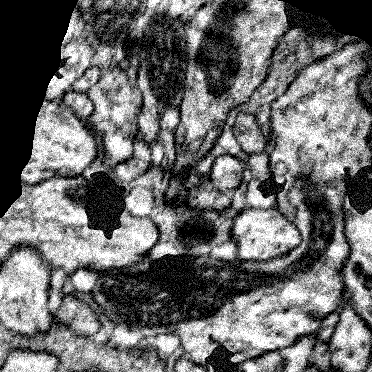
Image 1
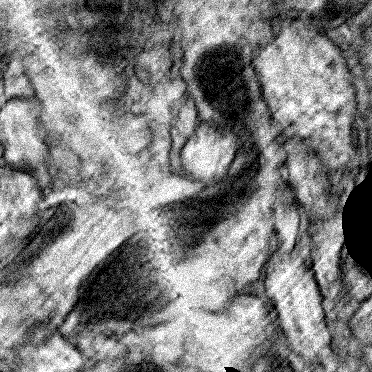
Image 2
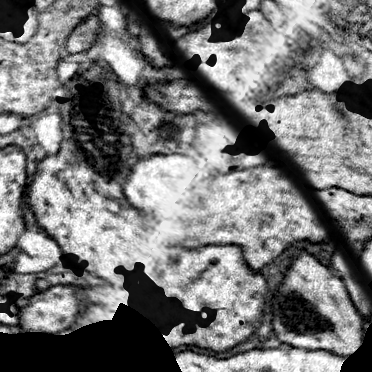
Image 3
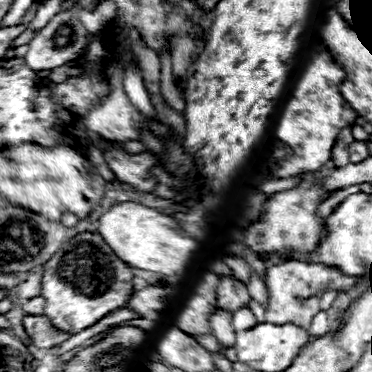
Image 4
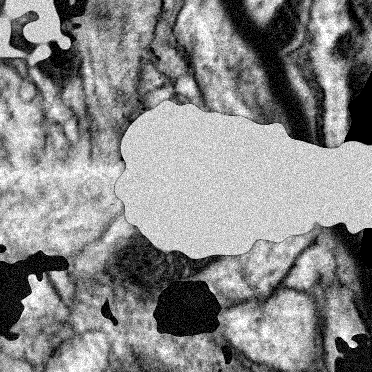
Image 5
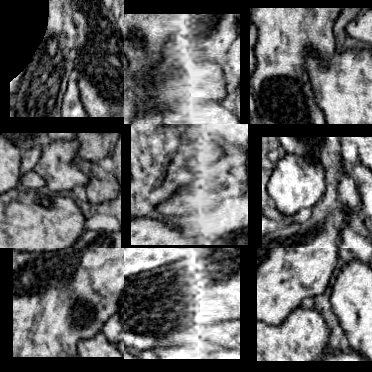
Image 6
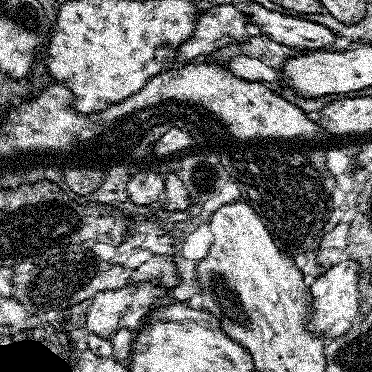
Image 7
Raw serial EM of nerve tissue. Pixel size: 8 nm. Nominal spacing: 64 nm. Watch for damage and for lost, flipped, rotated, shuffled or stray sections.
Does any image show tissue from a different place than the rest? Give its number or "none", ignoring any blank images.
4

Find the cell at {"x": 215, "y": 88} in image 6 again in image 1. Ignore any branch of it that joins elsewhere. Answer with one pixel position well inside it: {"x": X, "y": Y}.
{"x": 247, "y": 133}

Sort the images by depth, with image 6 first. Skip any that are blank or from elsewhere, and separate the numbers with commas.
6, 2, 7, 1, 5, 3

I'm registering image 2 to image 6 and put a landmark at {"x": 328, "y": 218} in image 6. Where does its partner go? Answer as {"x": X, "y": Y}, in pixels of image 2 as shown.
{"x": 246, "y": 175}

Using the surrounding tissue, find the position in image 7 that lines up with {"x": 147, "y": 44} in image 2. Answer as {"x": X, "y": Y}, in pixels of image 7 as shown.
{"x": 52, "y": 177}

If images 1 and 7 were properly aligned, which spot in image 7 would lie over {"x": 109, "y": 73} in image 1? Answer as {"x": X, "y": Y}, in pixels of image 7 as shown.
{"x": 90, "y": 326}

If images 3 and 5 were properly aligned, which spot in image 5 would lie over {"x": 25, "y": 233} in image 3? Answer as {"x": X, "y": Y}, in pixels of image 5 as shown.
{"x": 299, "y": 286}

